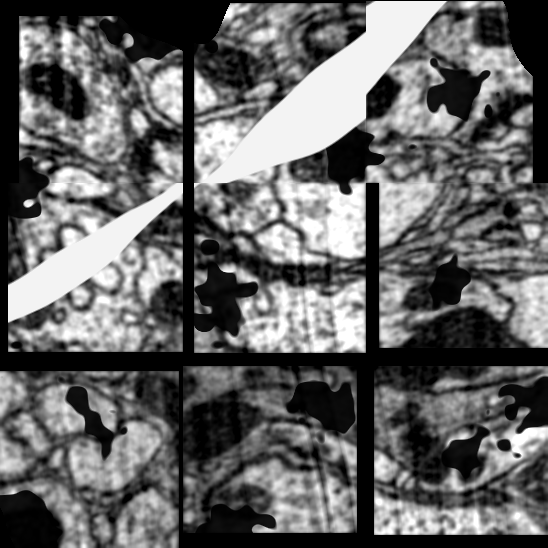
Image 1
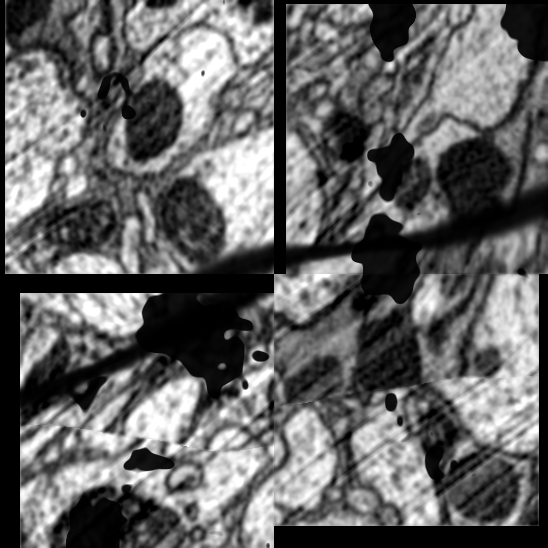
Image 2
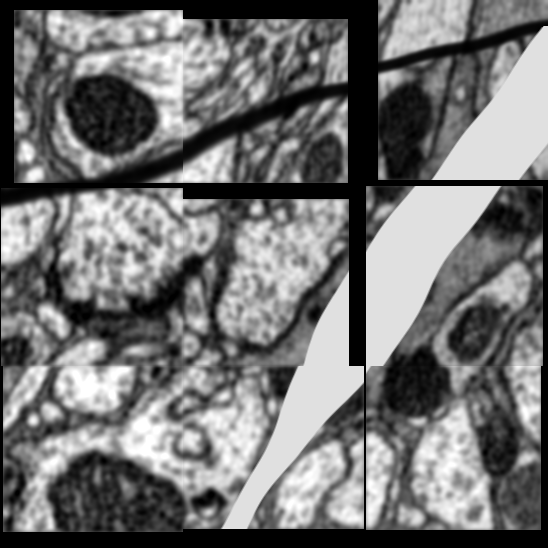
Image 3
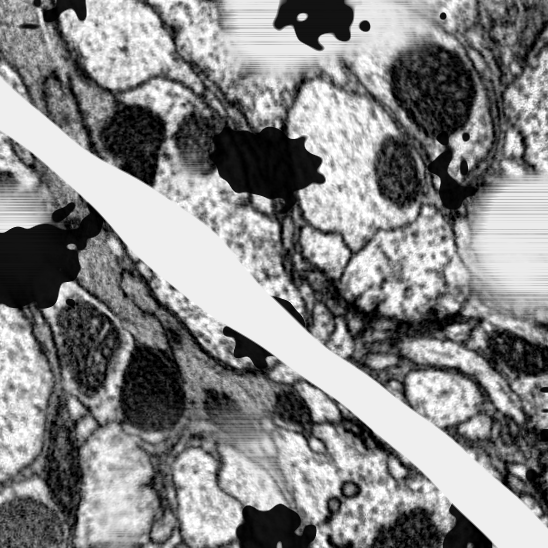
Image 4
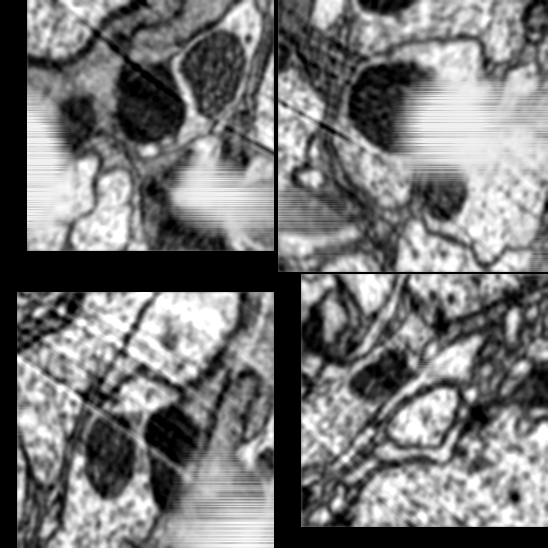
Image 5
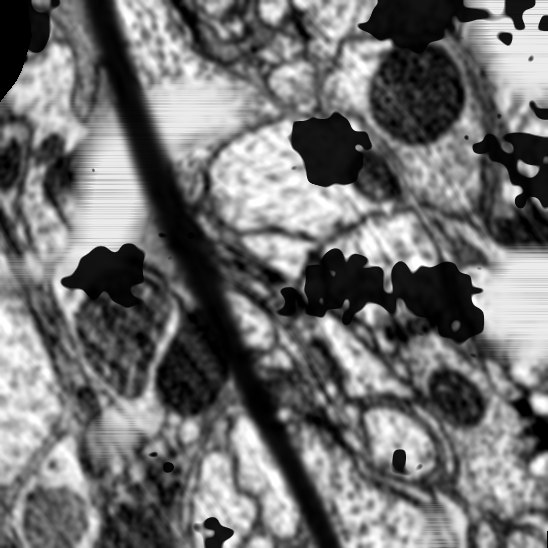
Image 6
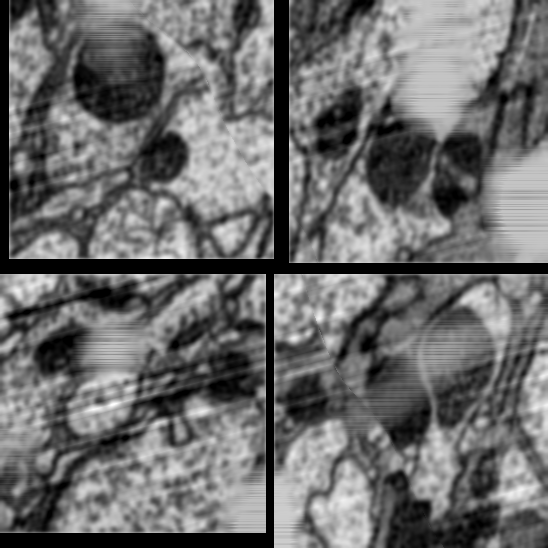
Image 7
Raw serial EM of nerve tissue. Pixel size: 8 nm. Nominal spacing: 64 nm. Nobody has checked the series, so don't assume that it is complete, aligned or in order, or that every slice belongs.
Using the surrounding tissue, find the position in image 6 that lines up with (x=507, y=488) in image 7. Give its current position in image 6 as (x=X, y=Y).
(x=72, y=470)

